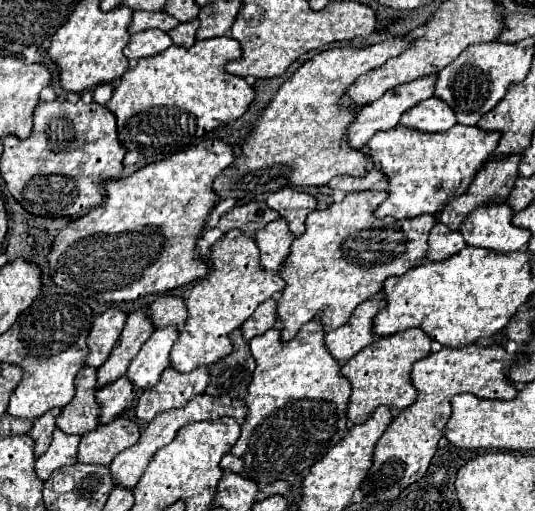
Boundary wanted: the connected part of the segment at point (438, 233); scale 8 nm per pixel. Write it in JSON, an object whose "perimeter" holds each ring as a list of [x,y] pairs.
{"perimeter":[[[438,222],[430,230],[430,236],[428,236],[428,252],[426,252],[426,258],[428,260],[446,260],[452,254],[460,252],[462,248],[466,248],[462,234],[460,232],[452,232],[444,224]]]}

